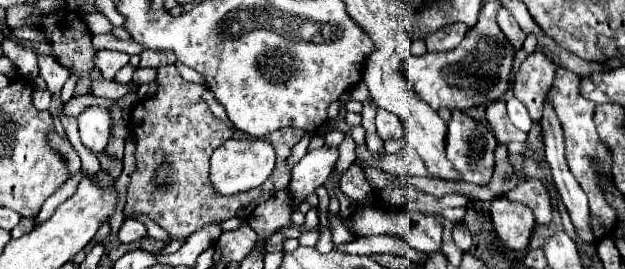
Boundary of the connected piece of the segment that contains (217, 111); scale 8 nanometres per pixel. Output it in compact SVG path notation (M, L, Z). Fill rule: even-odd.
M175 66L159 68L157 82L159 92L147 100L139 100L131 110L131 132L137 138L137 168L127 188L125 212L131 212L131 216L147 214L165 232L169 232L173 240L187 240L205 224L221 224L229 218L247 220L261 202L269 200L289 184L291 170L287 168L287 158L291 156L291 148L305 136L303 130L295 128L275 130L269 136L277 154L277 166L265 184L249 190L247 194L217 196L209 184L209 158L215 148L229 138L235 138L233 122L227 118L223 104L215 102L207 86L185 82ZM163 162L171 162L171 178L167 178L167 186L151 190L151 178Z

